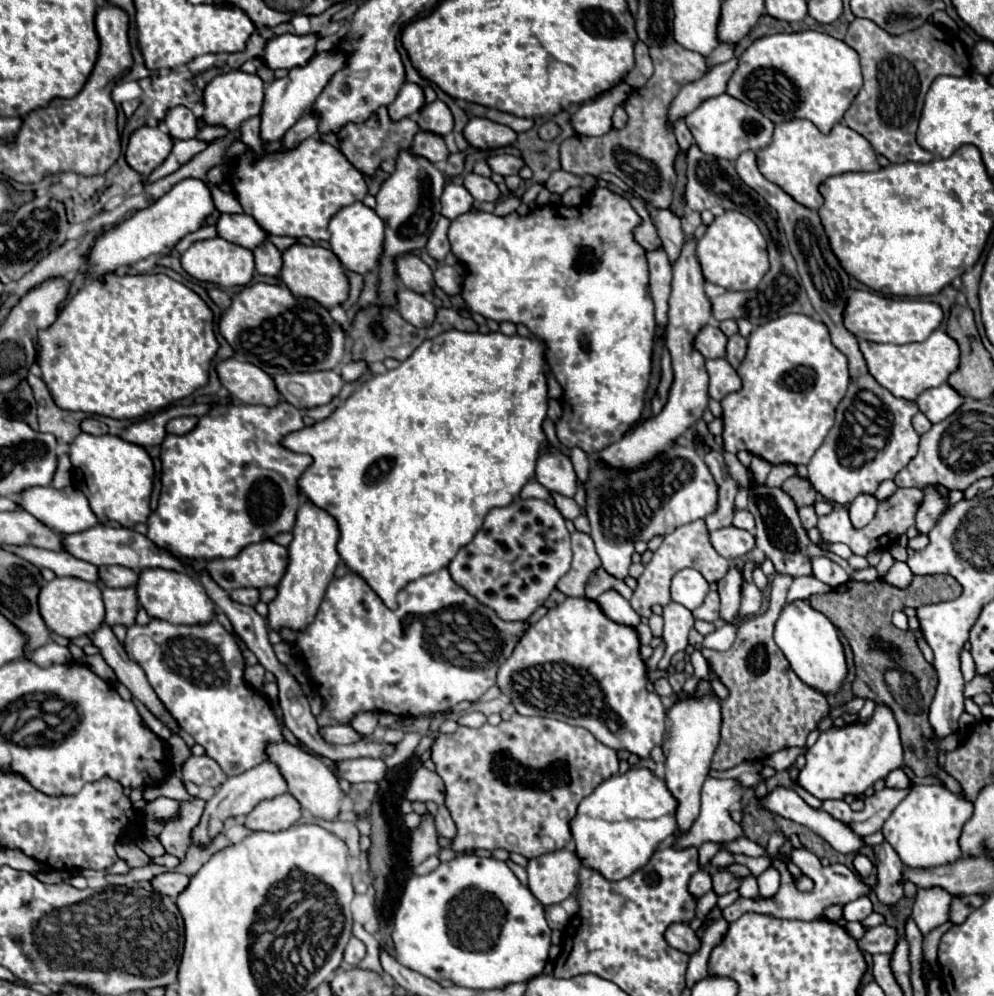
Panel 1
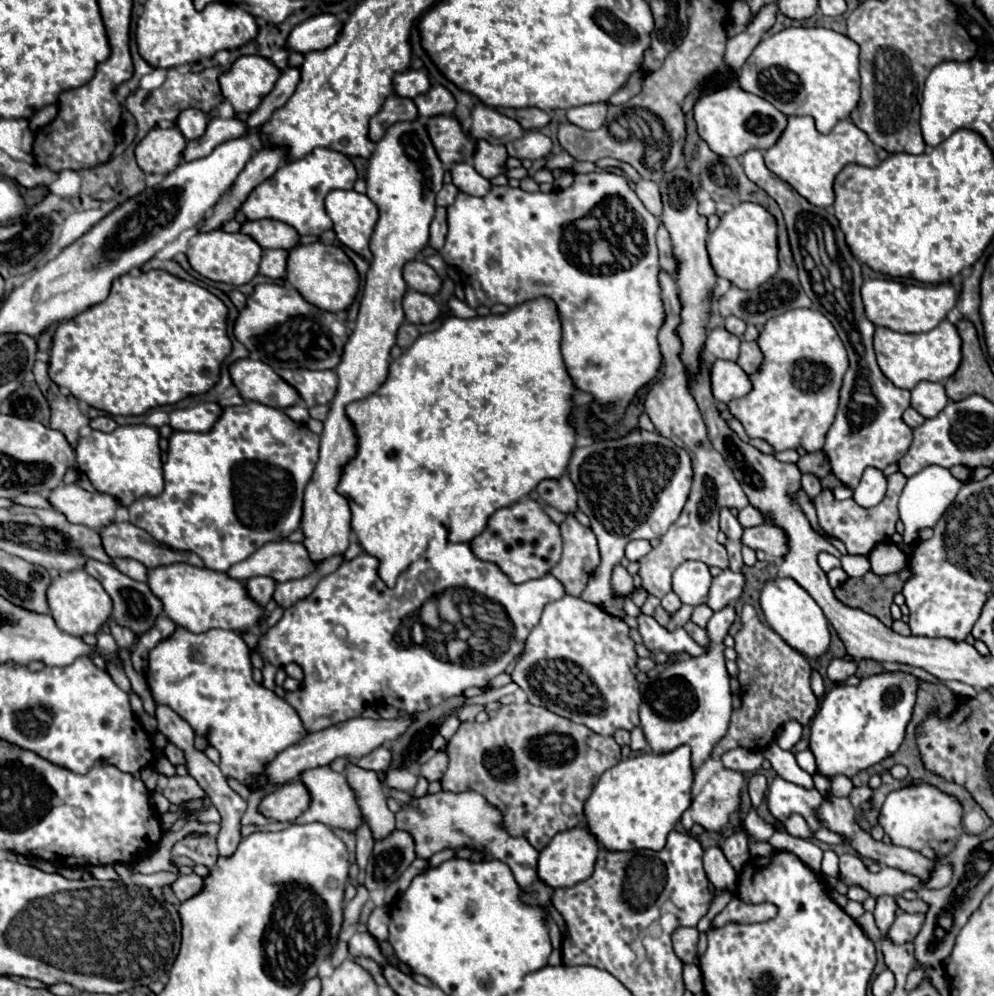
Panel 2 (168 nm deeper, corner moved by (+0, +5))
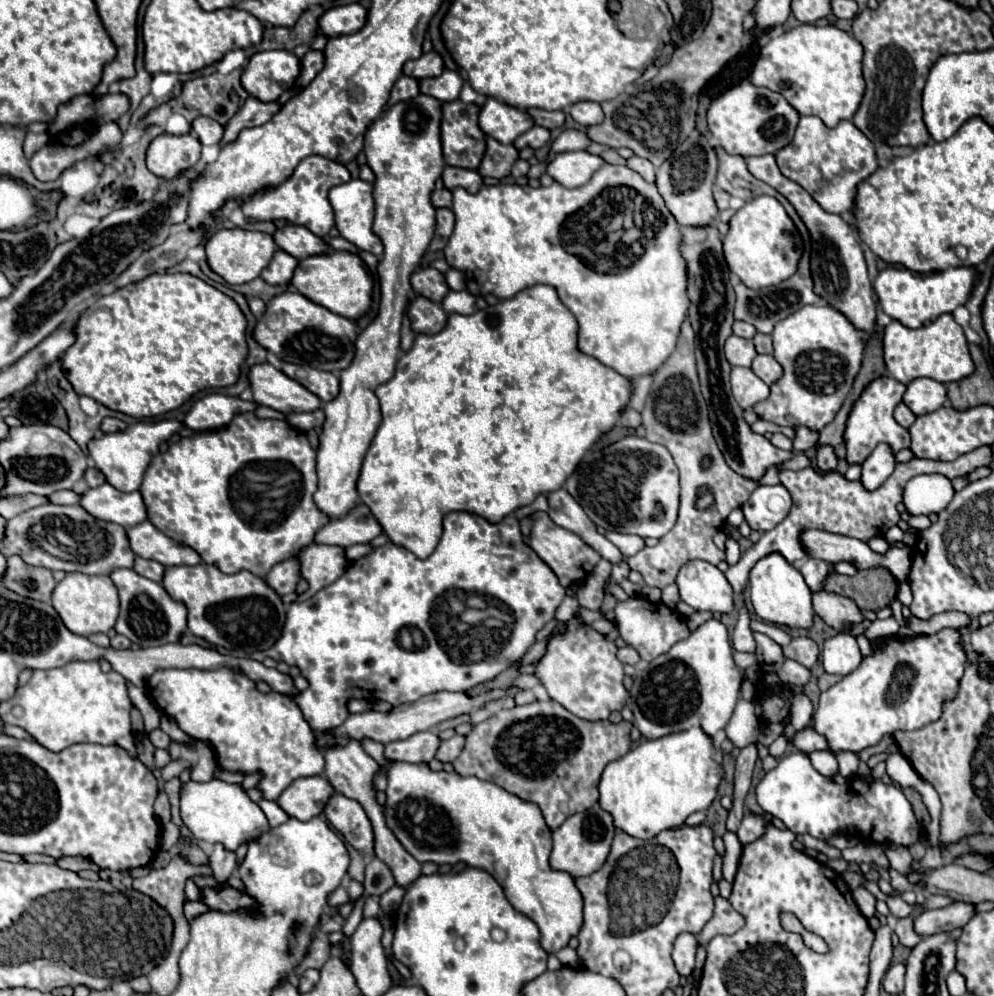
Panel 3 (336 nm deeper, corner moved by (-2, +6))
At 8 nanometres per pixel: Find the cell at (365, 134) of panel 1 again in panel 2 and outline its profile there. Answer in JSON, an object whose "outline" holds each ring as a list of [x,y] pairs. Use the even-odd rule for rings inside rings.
{"outline":[[[390,95],[380,113],[376,113],[376,117],[370,119],[370,131],[368,137],[372,143],[380,141],[386,133],[386,129],[398,121],[416,121],[418,119],[418,111],[412,99],[400,99],[396,95]]]}

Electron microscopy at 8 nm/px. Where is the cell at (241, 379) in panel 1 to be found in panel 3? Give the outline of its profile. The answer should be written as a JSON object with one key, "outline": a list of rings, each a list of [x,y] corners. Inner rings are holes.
{"outline":[[[256,364],[250,370],[250,386],[254,392],[254,402],[268,406],[272,410],[290,412],[314,412],[320,408],[320,398],[306,390],[300,382],[288,378],[284,372],[276,370],[272,364]]]}

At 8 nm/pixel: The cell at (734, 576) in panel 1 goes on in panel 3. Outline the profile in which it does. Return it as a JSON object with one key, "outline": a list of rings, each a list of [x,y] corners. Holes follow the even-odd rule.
{"outline":[[[712,618],[686,640],[680,640],[666,654],[660,654],[638,670],[630,688],[634,724],[650,740],[670,732],[682,732],[696,720],[708,736],[714,736],[720,728],[726,728],[740,696],[740,684],[742,670],[734,664],[726,626]]]}

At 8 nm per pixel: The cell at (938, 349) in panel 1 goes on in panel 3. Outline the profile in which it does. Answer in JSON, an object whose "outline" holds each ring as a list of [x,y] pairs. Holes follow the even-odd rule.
{"outline":[[[942,314],[928,326],[916,330],[900,324],[898,320],[892,320],[884,328],[884,362],[888,376],[896,378],[902,384],[910,384],[910,380],[920,376],[948,384],[968,378],[974,372],[964,330],[960,324],[956,324],[952,314]]]}

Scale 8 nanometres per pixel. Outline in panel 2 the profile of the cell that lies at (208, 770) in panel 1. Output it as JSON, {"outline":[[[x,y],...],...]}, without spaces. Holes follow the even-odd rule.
{"outline":[[[168,743],[168,747],[166,747],[166,757],[174,763],[174,765],[184,765],[186,763],[186,755],[184,755],[184,751],[182,749],[178,749],[176,745],[172,745],[172,743]]]}

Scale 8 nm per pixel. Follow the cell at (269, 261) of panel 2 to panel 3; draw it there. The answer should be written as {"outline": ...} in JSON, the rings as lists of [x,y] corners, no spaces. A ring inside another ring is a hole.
{"outline":[[[278,250],[274,254],[274,258],[270,260],[270,264],[262,270],[260,278],[272,286],[276,284],[288,284],[292,280],[294,268],[298,266],[298,260],[290,254],[286,254],[284,250]]]}

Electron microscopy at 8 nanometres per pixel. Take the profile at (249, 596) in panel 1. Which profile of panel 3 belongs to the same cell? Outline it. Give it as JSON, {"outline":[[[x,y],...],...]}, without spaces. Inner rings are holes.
{"outline":[[[288,558],[282,564],[276,564],[268,576],[264,578],[280,596],[290,594],[296,590],[296,584],[300,582],[300,562],[298,558]]]}

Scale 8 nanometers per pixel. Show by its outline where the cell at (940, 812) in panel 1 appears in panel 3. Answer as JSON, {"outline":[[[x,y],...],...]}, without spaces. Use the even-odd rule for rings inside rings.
{"outline":[[[792,752],[778,760],[778,766],[764,774],[756,786],[756,800],[764,812],[780,818],[794,834],[810,834],[814,838],[830,838],[834,834],[850,834],[866,844],[912,846],[920,840],[922,828],[914,816],[912,805],[900,788],[882,780],[864,780],[860,776],[822,776],[810,762],[808,754]]]}

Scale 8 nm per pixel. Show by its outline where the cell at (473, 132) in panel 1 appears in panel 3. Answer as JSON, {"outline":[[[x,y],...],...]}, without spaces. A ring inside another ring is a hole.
{"outline":[[[488,98],[480,112],[480,128],[486,136],[496,138],[502,144],[512,144],[520,134],[530,130],[534,120],[528,112],[504,104],[496,98]]]}

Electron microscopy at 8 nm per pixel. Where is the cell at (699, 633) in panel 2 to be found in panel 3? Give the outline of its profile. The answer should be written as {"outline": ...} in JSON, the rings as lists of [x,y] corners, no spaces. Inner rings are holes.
{"outline":[[[694,612],[686,622],[688,622],[688,628],[690,628],[690,632],[694,632],[700,624],[704,624],[704,622],[708,622],[712,618],[712,612]]]}

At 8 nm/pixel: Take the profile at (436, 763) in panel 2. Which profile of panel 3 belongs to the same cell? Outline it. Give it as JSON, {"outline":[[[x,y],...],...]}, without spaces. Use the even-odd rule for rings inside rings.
{"outline":[[[456,734],[450,740],[444,740],[440,744],[436,758],[442,760],[442,762],[454,762],[458,758],[458,754],[462,752],[462,748],[464,748],[464,736],[458,736]]]}

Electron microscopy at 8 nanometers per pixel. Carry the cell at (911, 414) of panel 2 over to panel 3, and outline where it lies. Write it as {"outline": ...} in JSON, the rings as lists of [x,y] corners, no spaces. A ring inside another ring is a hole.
{"outline":[[[898,404],[898,406],[896,406],[894,418],[896,418],[896,422],[898,422],[900,426],[904,426],[904,428],[910,428],[910,424],[916,420],[916,416],[910,412],[910,408],[908,408],[906,404]]]}

